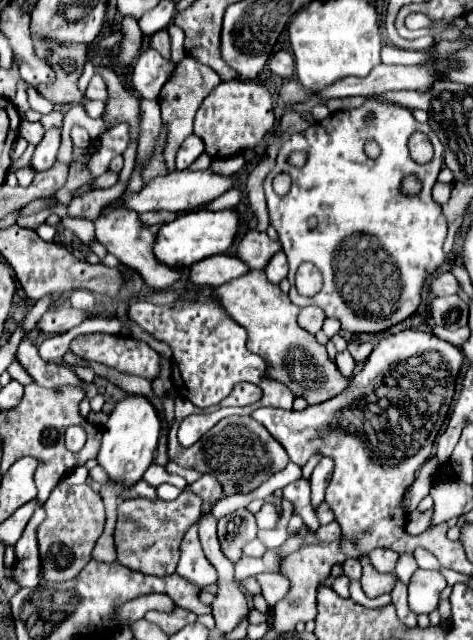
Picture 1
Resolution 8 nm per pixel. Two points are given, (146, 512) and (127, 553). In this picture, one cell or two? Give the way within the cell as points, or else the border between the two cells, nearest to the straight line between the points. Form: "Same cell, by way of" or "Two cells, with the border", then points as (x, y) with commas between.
Same cell, by way of (128, 530)

